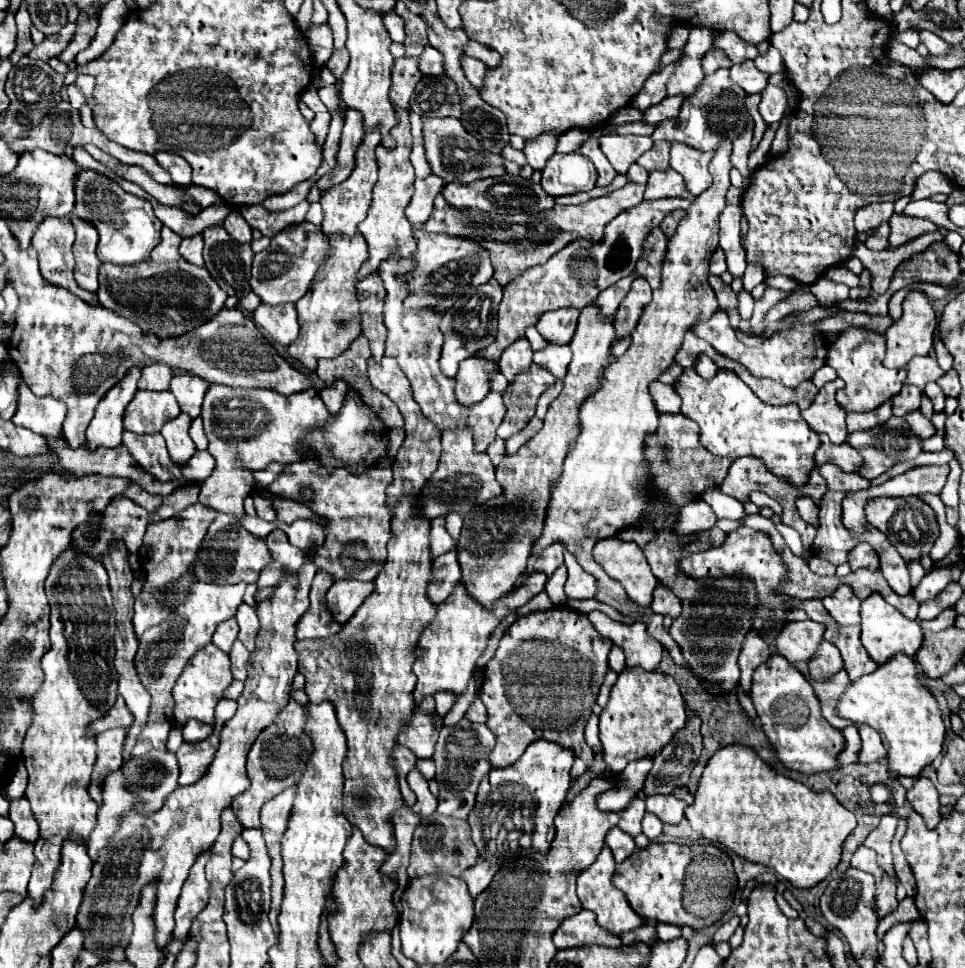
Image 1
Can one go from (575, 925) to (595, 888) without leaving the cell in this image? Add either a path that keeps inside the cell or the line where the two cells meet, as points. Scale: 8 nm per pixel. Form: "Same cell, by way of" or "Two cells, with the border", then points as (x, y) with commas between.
Two cells, with the border (583, 909), (591, 910), (596, 914), (596, 920), (604, 930), (620, 937)

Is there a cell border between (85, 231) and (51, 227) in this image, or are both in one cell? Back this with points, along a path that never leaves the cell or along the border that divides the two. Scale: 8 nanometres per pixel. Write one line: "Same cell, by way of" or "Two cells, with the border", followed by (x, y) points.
Two cells, with the border (69, 217), (75, 230), (75, 242), (72, 246), (72, 252), (75, 256), (74, 276), (76, 282), (84, 290), (97, 293)

